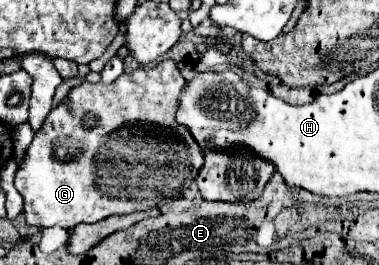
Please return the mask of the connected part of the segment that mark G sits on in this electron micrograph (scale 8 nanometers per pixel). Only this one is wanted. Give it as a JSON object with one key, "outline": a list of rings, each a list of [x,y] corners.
{"outline":[[[162,60],[154,68],[138,68],[138,70],[134,70],[134,74],[122,74],[112,84],[100,84],[100,82],[88,84],[88,82],[84,82],[84,84],[72,88],[68,92],[68,96],[64,98],[64,102],[60,102],[60,106],[48,114],[44,126],[34,134],[30,148],[26,150],[22,162],[16,170],[16,188],[24,196],[26,222],[32,226],[38,226],[38,228],[50,228],[50,226],[74,228],[82,222],[86,222],[86,224],[100,222],[112,214],[130,214],[136,210],[150,210],[150,208],[158,206],[158,202],[164,198],[182,196],[182,190],[188,188],[196,180],[196,174],[204,164],[204,152],[200,152],[200,146],[196,144],[196,140],[192,140],[192,134],[188,132],[188,128],[176,124],[176,112],[178,112],[180,96],[182,96],[182,90],[186,88],[186,84],[188,82],[184,80],[178,64],[174,60]]]}

